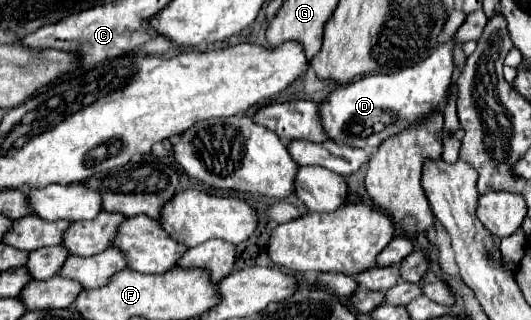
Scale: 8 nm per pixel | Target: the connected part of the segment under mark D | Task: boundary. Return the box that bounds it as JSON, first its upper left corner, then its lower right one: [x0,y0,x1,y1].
[319,42,453,148]

